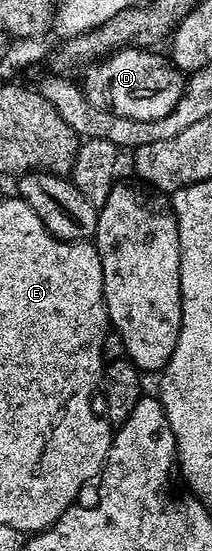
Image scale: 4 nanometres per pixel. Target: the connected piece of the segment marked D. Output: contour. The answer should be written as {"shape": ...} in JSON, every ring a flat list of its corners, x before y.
{"shape":[[126,46,110,52,100,63,88,65,83,91,95,106,111,109,123,118,135,118,151,122,167,118,185,93,186,73,175,67,168,55,160,56,157,50,146,50]]}

